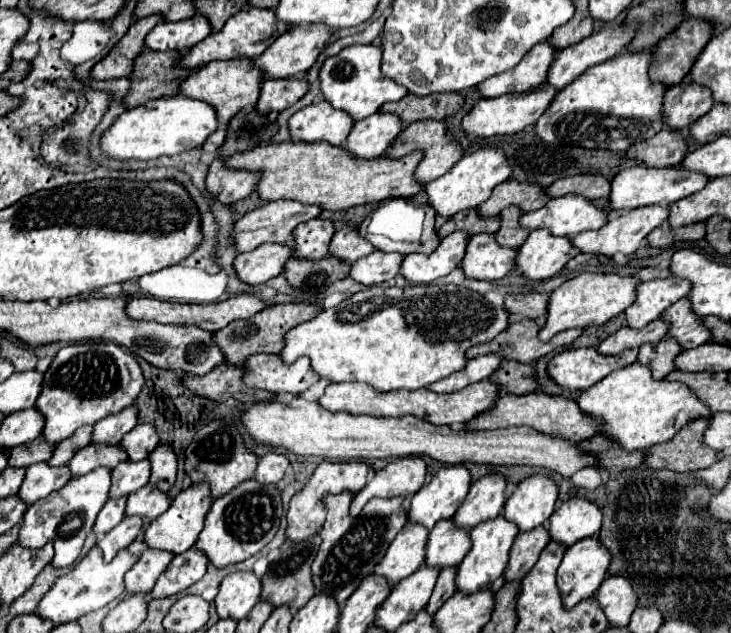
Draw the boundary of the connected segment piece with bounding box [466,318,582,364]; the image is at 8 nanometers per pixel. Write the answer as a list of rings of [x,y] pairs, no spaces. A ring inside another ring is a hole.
[[[526,318],[516,320],[504,332],[500,332],[492,342],[470,348],[466,352],[466,356],[476,358],[482,354],[498,354],[504,360],[516,360],[522,364],[532,364],[538,358],[554,352],[556,348],[572,344],[582,334],[582,330],[564,330],[548,342],[540,342],[536,338],[536,330],[538,330],[536,322],[530,322]]]

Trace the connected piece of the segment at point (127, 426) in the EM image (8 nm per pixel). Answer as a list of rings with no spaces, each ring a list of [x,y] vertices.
[[[130,406],[122,410],[122,414],[112,414],[112,418],[102,418],[96,422],[92,440],[96,444],[118,444],[120,438],[136,426],[136,408]]]

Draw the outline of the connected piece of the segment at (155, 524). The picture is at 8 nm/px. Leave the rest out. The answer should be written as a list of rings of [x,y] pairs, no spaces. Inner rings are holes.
[[[192,484],[192,488],[182,490],[174,498],[174,502],[170,504],[170,508],[162,516],[158,516],[156,520],[150,522],[150,526],[144,532],[144,542],[148,544],[148,548],[166,550],[166,552],[172,552],[174,556],[190,550],[194,546],[198,534],[202,532],[204,518],[206,518],[210,506],[212,506],[212,498],[210,498],[208,484]]]

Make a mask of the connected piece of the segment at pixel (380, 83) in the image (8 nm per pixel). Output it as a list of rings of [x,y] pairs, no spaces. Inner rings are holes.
[[[368,44],[368,46],[348,46],[340,54],[326,58],[326,62],[322,64],[320,74],[318,74],[324,100],[330,102],[334,108],[352,114],[354,120],[362,120],[362,118],[378,112],[378,108],[384,102],[394,102],[394,100],[400,100],[402,96],[406,96],[408,92],[400,84],[382,76],[380,56],[382,56],[382,50],[378,46]]]

